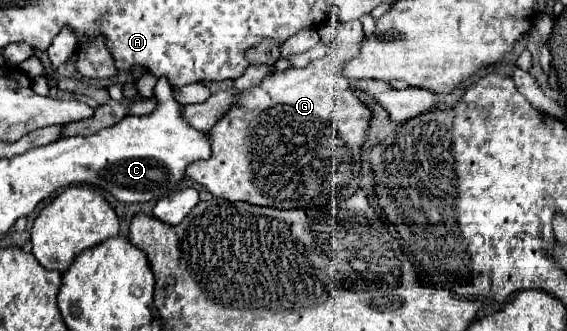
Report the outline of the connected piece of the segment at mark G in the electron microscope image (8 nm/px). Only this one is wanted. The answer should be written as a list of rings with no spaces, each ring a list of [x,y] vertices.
[[[332,20],[324,24],[318,34],[322,42],[334,44],[336,48],[332,48],[326,58],[314,60],[314,64],[306,68],[274,72],[274,76],[266,76],[258,88],[244,90],[240,102],[232,106],[210,130],[212,158],[192,164],[190,170],[186,170],[188,178],[208,188],[208,192],[212,192],[216,198],[226,198],[232,202],[242,200],[256,206],[284,210],[336,206],[360,188],[360,154],[370,128],[372,110],[358,98],[356,90],[350,86],[350,80],[342,74],[342,68],[348,60],[358,56],[364,40],[362,22]]]

